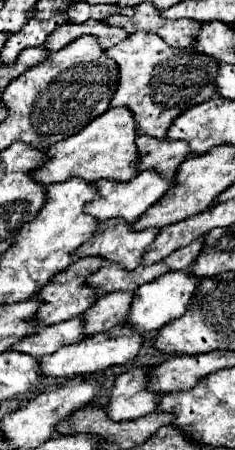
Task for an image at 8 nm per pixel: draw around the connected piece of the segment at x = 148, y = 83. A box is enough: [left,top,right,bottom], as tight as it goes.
[106,32,218,138]

